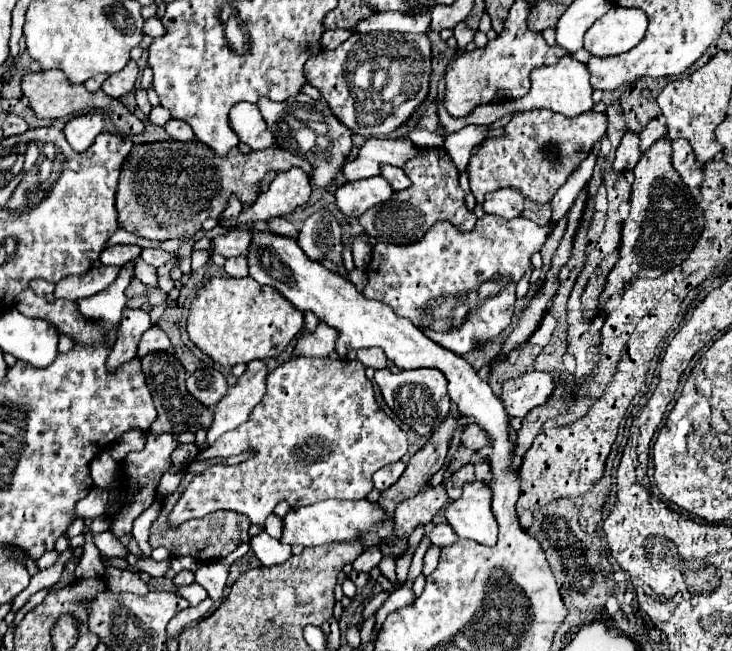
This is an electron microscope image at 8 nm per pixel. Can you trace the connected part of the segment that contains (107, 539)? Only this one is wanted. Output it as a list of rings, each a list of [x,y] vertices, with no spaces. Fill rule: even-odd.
[[[106,531],[105,534],[94,534],[93,540],[100,553],[104,556],[124,559],[128,554],[127,548],[113,536],[111,531]]]

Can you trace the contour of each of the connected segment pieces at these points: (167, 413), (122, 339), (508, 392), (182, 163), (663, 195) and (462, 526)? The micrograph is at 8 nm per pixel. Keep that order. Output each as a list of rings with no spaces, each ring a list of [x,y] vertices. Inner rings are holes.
[[[152,352],[148,356],[144,356],[142,360],[142,368],[146,374],[146,382],[148,382],[148,390],[154,398],[154,406],[158,410],[156,422],[152,424],[150,432],[152,434],[182,434],[182,432],[198,432],[198,430],[208,430],[208,426],[212,426],[212,408],[200,404],[196,398],[192,398],[192,394],[186,388],[186,370],[184,366],[168,352]]]
[[[132,308],[124,310],[124,318],[118,328],[118,338],[108,356],[108,370],[116,370],[120,364],[124,364],[136,356],[138,342],[150,326],[152,326],[152,322],[150,322],[148,312],[132,310]]]
[[[536,370],[528,372],[522,378],[512,378],[512,380],[508,380],[504,384],[504,388],[502,388],[502,404],[504,404],[506,412],[508,412],[508,416],[524,418],[532,408],[542,406],[542,404],[546,404],[552,398],[554,386],[556,386],[556,382],[554,382],[550,372],[536,372]]]
[[[198,138],[192,142],[162,140],[134,146],[120,174],[116,194],[118,220],[124,230],[142,238],[158,242],[172,238],[192,240],[206,218],[220,218],[232,194],[242,202],[242,206],[252,206],[258,198],[256,190],[260,188],[262,178],[270,170],[284,172],[292,166],[300,166],[308,172],[308,164],[304,160],[294,158],[280,148],[250,154],[242,154],[236,148],[222,158]]]
[[[658,140],[634,168],[634,184],[630,198],[630,216],[622,226],[622,242],[618,248],[618,264],[608,276],[606,288],[600,296],[604,306],[612,294],[622,290],[622,284],[632,278],[658,278],[682,264],[692,252],[700,232],[704,230],[704,210],[696,204],[690,190],[680,182],[672,166],[670,140]]]
[[[484,482],[464,486],[464,494],[446,508],[448,524],[458,538],[468,538],[484,546],[494,546],[498,538],[498,524],[490,510],[492,492]]]

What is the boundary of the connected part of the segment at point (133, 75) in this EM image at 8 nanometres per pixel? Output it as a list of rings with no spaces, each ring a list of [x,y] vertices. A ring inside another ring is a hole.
[[[130,60],[124,70],[116,72],[114,76],[108,76],[108,78],[104,80],[102,90],[104,90],[108,96],[112,96],[112,98],[120,98],[120,96],[132,92],[136,78],[138,78],[138,66],[136,66],[134,60]]]

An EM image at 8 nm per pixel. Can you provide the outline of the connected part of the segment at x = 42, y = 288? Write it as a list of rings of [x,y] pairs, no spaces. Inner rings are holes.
[[[34,278],[34,280],[30,282],[30,288],[32,288],[38,296],[48,296],[48,294],[54,292],[54,284],[52,284],[52,282],[46,282],[44,278]]]

